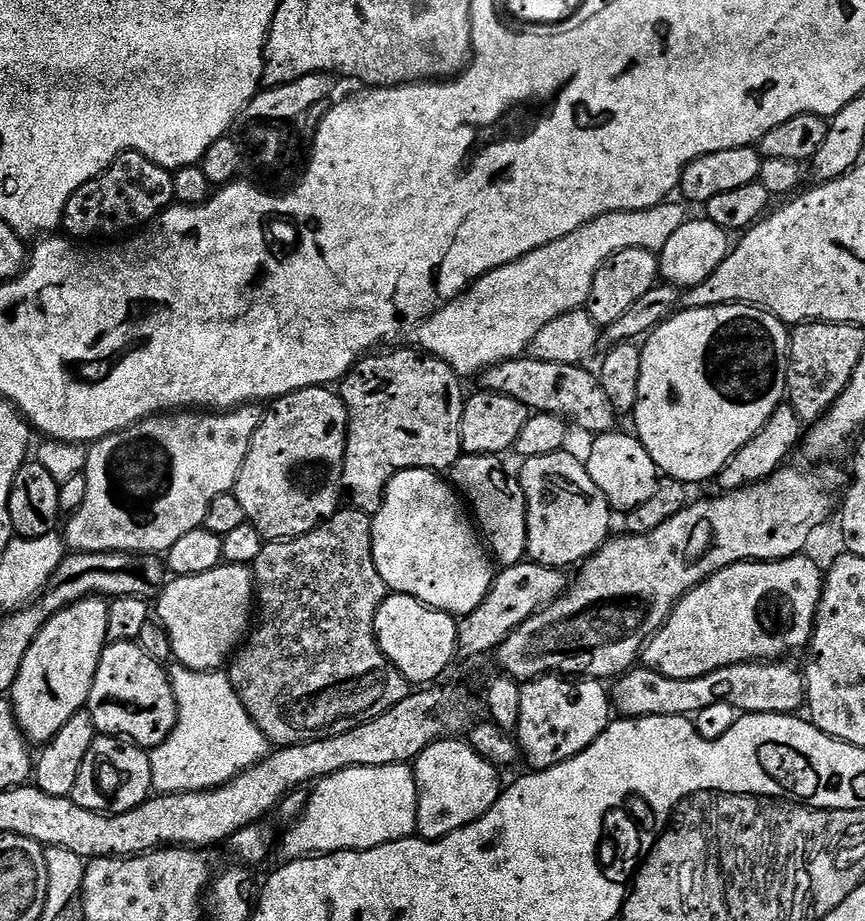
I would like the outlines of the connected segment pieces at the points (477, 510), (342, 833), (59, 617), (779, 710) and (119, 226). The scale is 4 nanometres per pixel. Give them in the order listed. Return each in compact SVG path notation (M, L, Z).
M461 454L451 466L450 483L466 501L491 559L497 565L509 568L525 563L528 555L528 515L519 475L500 460L503 459L499 455Z
M395 764L394 766L374 766L373 768L347 768L333 776L326 776L311 789L308 804L298 820L291 825L288 833L283 833L282 848L284 844L285 857L288 860L302 860L305 856L322 856L330 852L365 852L392 840L407 840L416 832L416 815L418 814L418 790L416 789L416 773L408 764Z
M86 596L49 616L30 650L26 650L10 693L10 703L20 729L33 745L48 744L58 730L74 718L74 714L85 711L98 662L110 643L108 628L111 624L109 601L98 596Z
M751 660L750 662L746 662L745 664L731 664L730 666L726 666L722 670L714 670L713 672L711 672L710 674L706 674L702 678L678 678L677 680L666 678L662 674L658 674L657 672L652 671L652 669L647 666L636 666L631 670L623 673L623 675L621 675L619 679L615 681L615 683L617 682L616 685L611 685L610 700L614 705L615 711L624 718L635 718L638 716L687 716L689 718L692 718L695 717L695 712L704 712L707 710L707 708L714 707L715 704L719 702L719 700L725 700L725 702L728 703L730 707L737 708L737 713L740 714L778 714L779 716L790 716L799 713L801 709L805 707L806 685L804 682L804 672L801 671L801 669L796 669L794 665L788 663L792 662L765 662L762 660Z
M124 152L97 180L86 182L86 186L66 202L63 231L77 241L88 242L99 232L112 236L127 228L143 229L151 225L160 213L173 207L176 199L174 182L174 175L169 169L148 160L141 152Z

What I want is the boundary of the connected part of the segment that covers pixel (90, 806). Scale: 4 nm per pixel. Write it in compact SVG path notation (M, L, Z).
M97 735L86 758L78 772L78 782L74 784L74 790L70 799L78 806L82 806L91 812L103 812L105 816L117 816L123 812L134 810L145 800L149 799L153 791L152 786L152 758L145 749L138 744L133 744L119 736Z

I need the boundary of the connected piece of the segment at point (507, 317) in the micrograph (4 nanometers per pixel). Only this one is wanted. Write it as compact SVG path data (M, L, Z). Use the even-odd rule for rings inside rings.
M665 202L653 208L633 212L607 212L574 230L572 234L566 234L566 238L558 238L506 266L498 266L498 270L490 270L486 275L479 276L466 292L461 292L458 298L442 306L421 324L415 325L415 347L449 364L461 378L479 377L480 373L485 372L490 366L507 360L516 360L525 355L544 326L554 322L554 318L562 314L587 305L590 286L594 286L594 274L598 274L598 270L610 257L631 248L660 253L662 246L666 246L668 239L690 216L690 212L687 212L689 209L683 203L672 203Z

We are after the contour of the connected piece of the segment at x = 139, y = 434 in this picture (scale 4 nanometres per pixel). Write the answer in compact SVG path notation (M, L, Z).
M245 406L231 410L176 410L171 414L147 416L129 428L97 440L88 448L86 502L67 517L62 528L65 545L72 552L131 552L164 554L178 538L201 527L210 502L232 492L246 462L250 442L262 419L261 409Z

